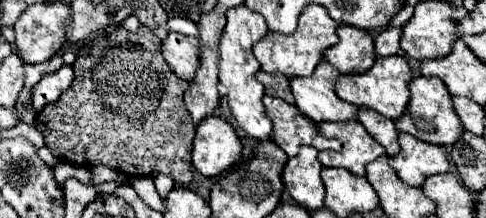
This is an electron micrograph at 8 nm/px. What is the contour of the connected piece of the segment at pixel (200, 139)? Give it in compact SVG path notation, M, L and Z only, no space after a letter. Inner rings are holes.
M205 117L195 127L191 163L205 175L215 177L227 171L241 157L241 141L235 129L221 117Z

